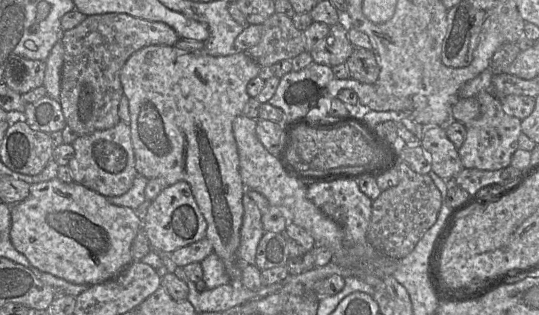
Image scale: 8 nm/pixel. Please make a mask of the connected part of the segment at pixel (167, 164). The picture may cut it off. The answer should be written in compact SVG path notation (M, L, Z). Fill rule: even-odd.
M150 45L134 52L125 62L120 72L123 93L129 102L131 142L135 155L135 168L138 174L146 179L163 179L167 186L171 186L178 181L185 181L190 185L198 207L207 222L205 238L212 243L213 253L222 260L231 281L241 281L241 261L237 257L237 250L240 244L240 229L244 215L242 197L245 193L245 187L239 171L239 154L233 134L233 121L242 114L245 104L250 99L247 93L247 85L253 78L258 76L260 68L261 66L254 62L245 52L236 52L228 56L211 56L205 53L187 53L174 46Z

